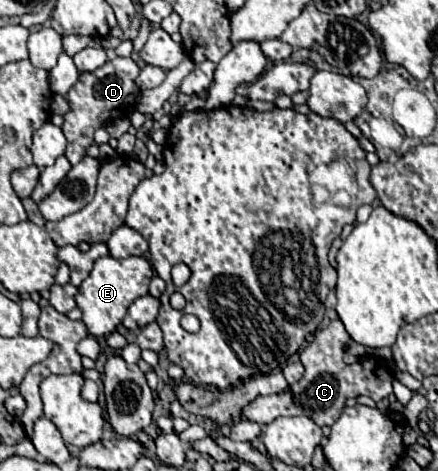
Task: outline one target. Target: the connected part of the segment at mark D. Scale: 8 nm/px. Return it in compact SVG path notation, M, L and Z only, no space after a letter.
M115 57L107 61L103 67L99 67L97 71L79 75L77 83L65 95L69 103L69 111L63 115L63 125L61 125L67 137L65 157L71 161L71 165L79 163L85 157L85 149L93 143L95 129L103 127L111 119L125 117L135 109L135 99L139 95L139 89L135 85L137 75L139 75L139 67L129 57Z

